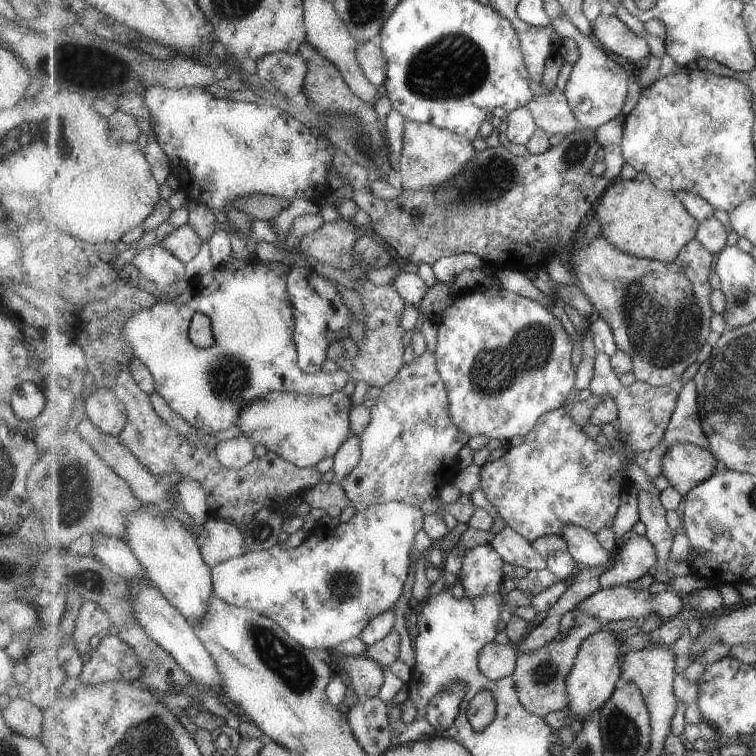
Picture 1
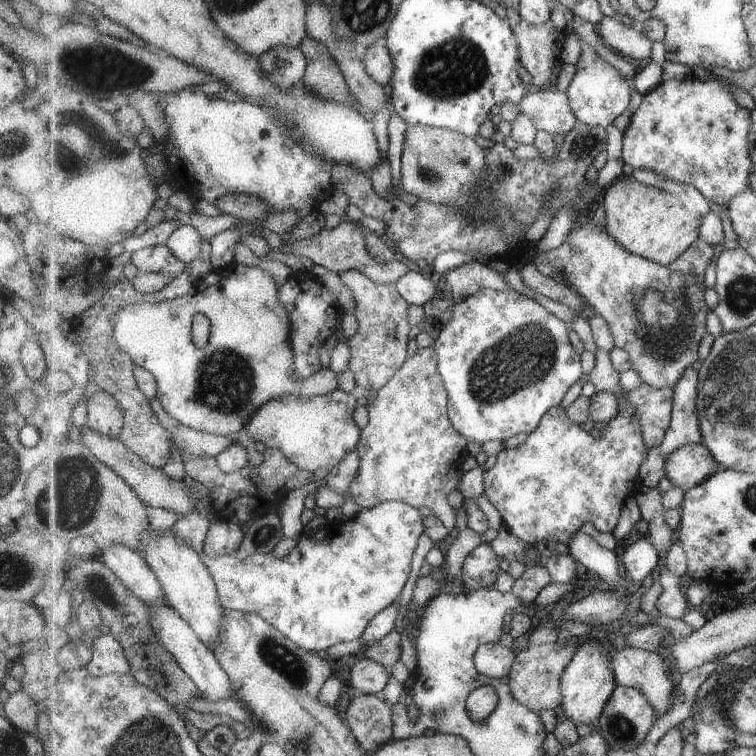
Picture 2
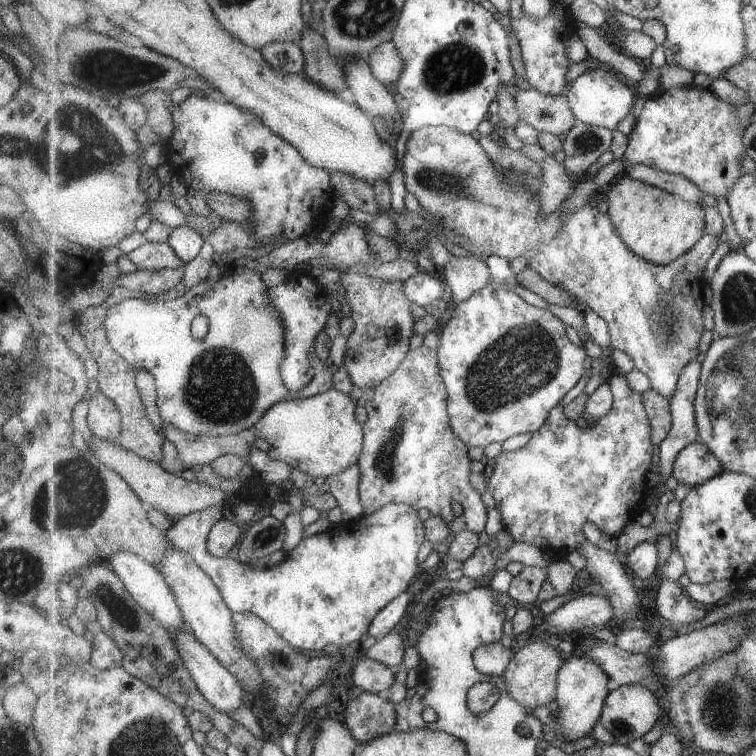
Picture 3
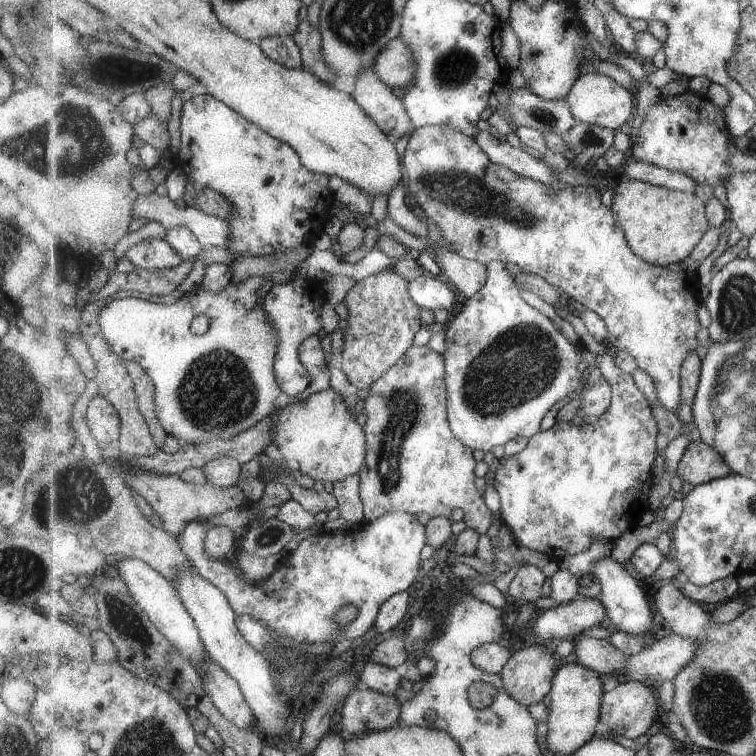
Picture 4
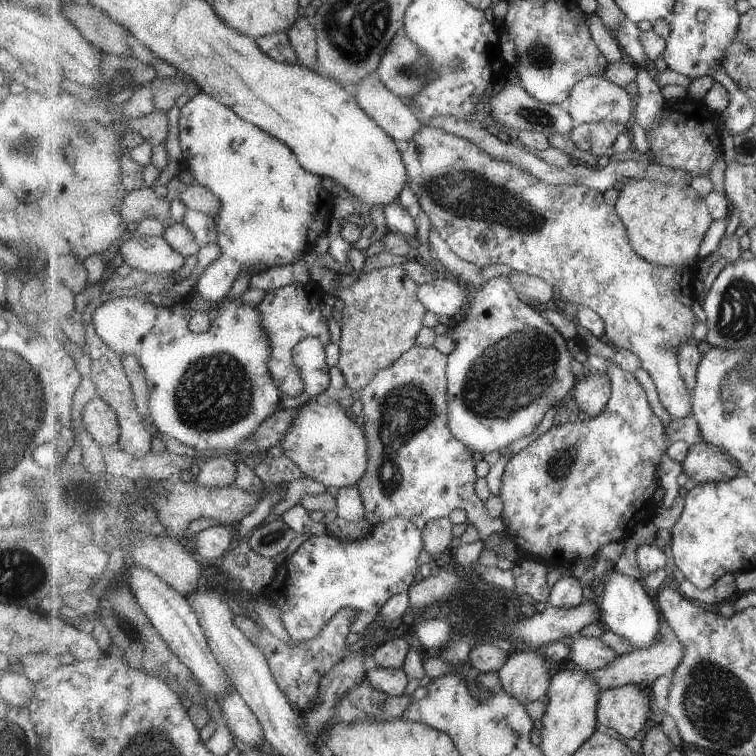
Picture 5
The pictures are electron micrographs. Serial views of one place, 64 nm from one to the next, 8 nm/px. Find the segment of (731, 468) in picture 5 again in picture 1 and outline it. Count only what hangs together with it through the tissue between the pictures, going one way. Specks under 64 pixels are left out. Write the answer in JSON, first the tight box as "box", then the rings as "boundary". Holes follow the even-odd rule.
{"box":[662,442,720,495],"boundary":[[[681,442],[681,444],[673,444],[665,453],[662,475],[667,479],[671,487],[686,495],[704,480],[709,480],[720,467],[717,457],[709,449],[693,443]]]}

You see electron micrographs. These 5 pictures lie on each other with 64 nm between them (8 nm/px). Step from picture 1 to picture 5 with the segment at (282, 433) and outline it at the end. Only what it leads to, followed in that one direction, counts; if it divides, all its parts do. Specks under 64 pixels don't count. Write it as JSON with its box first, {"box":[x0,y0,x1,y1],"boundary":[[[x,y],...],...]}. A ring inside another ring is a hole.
{"box":[280,391,370,488],"boundary":[[[327,391],[297,409],[297,418],[280,446],[283,456],[293,459],[305,476],[322,482],[327,488],[355,486],[370,466],[364,427],[357,426],[340,402]]]}

